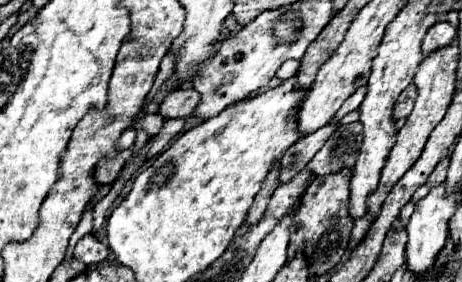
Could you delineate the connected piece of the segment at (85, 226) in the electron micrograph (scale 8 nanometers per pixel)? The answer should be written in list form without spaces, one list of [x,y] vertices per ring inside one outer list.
[[[90,204],[89,206],[87,206],[79,225],[75,229],[75,232],[72,234],[71,238],[69,239],[69,244],[66,250],[64,261],[69,260],[69,258],[72,258],[73,251],[77,242],[85,235],[91,233],[93,227],[93,205],[94,204]]]

